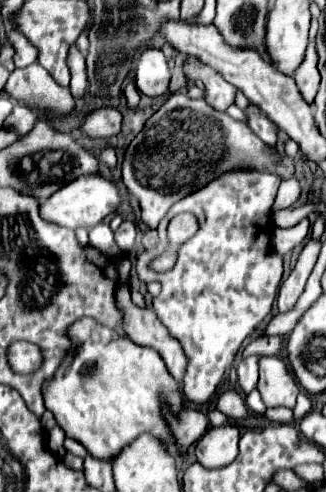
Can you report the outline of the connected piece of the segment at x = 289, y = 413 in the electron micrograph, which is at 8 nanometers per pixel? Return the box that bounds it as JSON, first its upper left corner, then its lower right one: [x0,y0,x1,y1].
[265,408,293,424]

